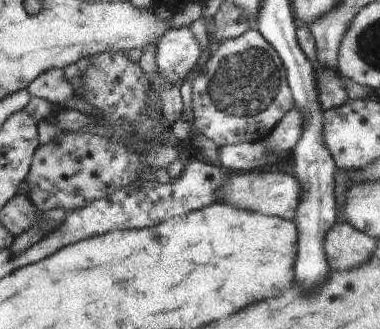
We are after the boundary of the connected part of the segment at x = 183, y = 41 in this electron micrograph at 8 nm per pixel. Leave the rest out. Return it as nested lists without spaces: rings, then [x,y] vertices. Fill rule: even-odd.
[[[189,26],[169,31],[156,44],[156,49],[157,70],[167,86],[182,84],[202,52]]]

